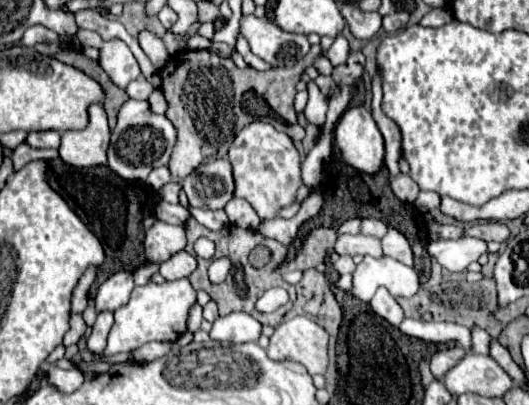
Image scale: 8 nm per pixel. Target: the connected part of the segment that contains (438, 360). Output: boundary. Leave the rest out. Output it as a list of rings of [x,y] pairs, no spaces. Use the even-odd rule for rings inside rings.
[[[453,347],[441,353],[435,353],[431,359],[431,373],[435,375],[435,379],[443,379],[443,375],[455,367],[455,363],[459,363],[465,357],[465,351],[461,347]]]

